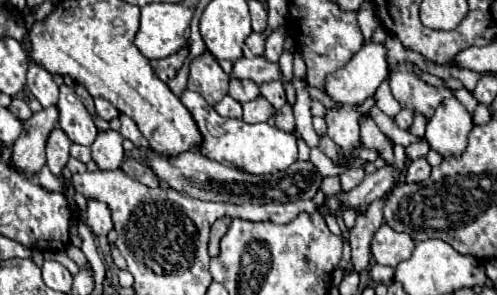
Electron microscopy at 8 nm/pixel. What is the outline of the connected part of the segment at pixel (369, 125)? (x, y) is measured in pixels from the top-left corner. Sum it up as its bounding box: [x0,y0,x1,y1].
[360,115,394,163]

